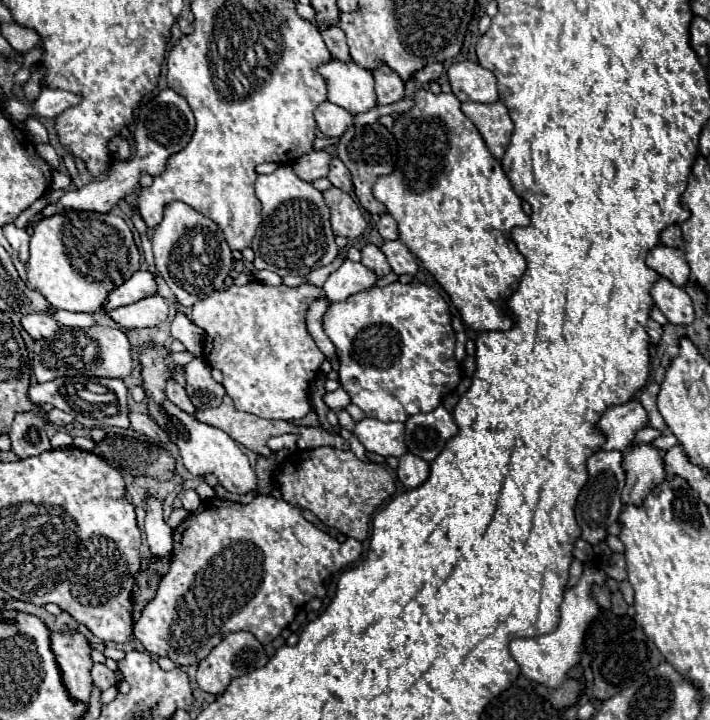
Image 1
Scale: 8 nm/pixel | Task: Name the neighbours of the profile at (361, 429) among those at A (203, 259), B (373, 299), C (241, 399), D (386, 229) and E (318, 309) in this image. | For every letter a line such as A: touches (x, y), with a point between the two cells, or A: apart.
A: apart
B: touches (383, 420)
C: apart
D: apart
E: apart

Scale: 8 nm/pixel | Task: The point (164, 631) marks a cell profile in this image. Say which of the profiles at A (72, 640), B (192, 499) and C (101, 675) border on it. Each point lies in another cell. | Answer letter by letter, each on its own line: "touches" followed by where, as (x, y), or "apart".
A: apart
B: touches (197, 508)
C: apart

